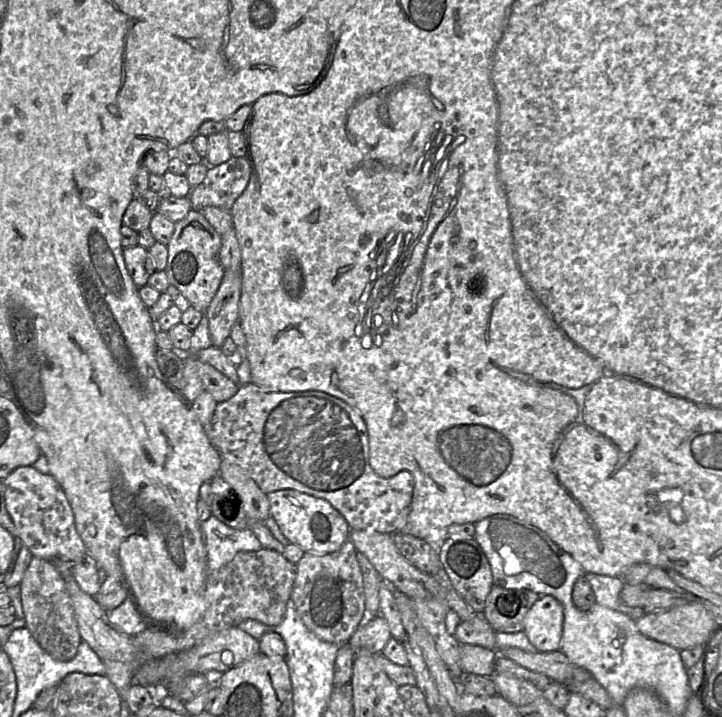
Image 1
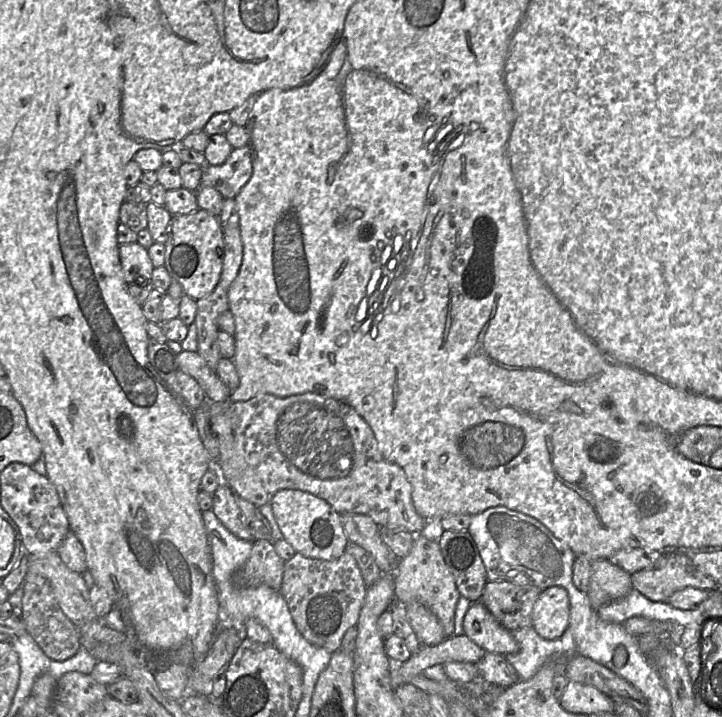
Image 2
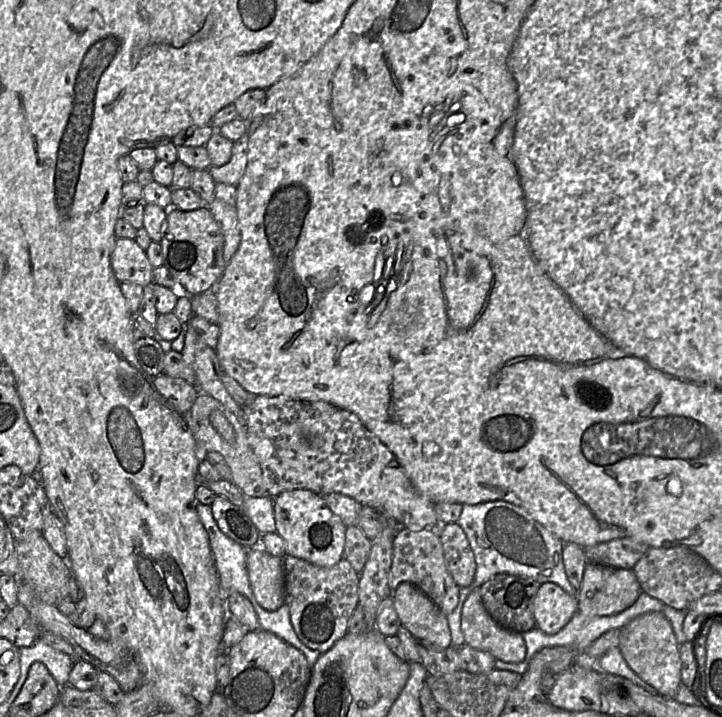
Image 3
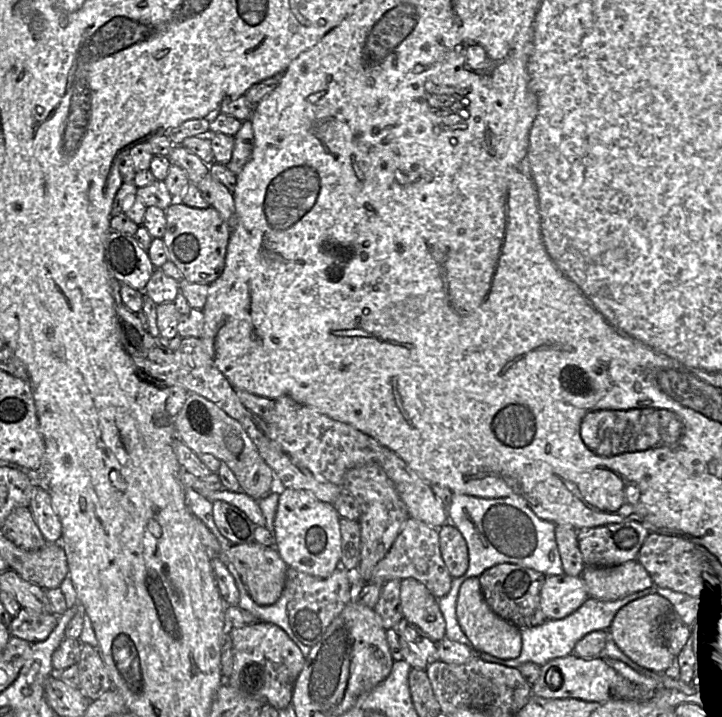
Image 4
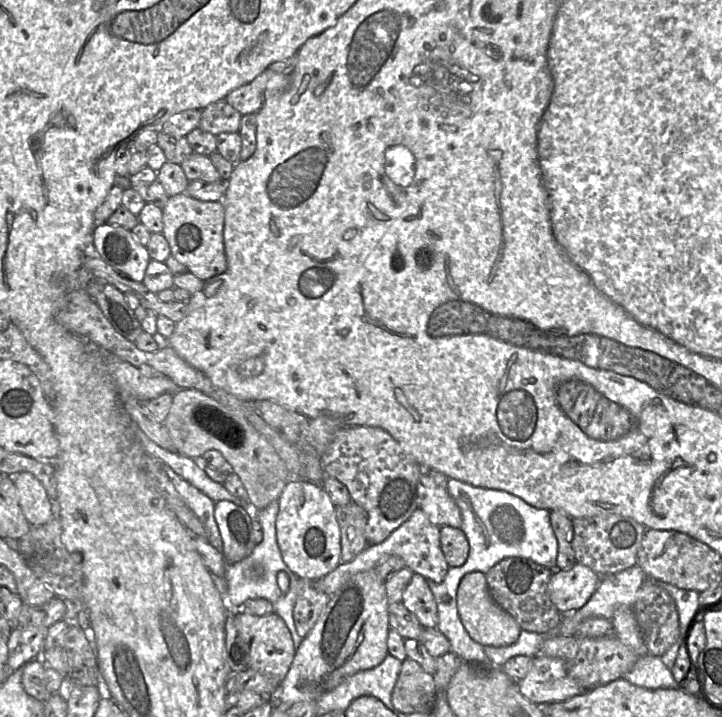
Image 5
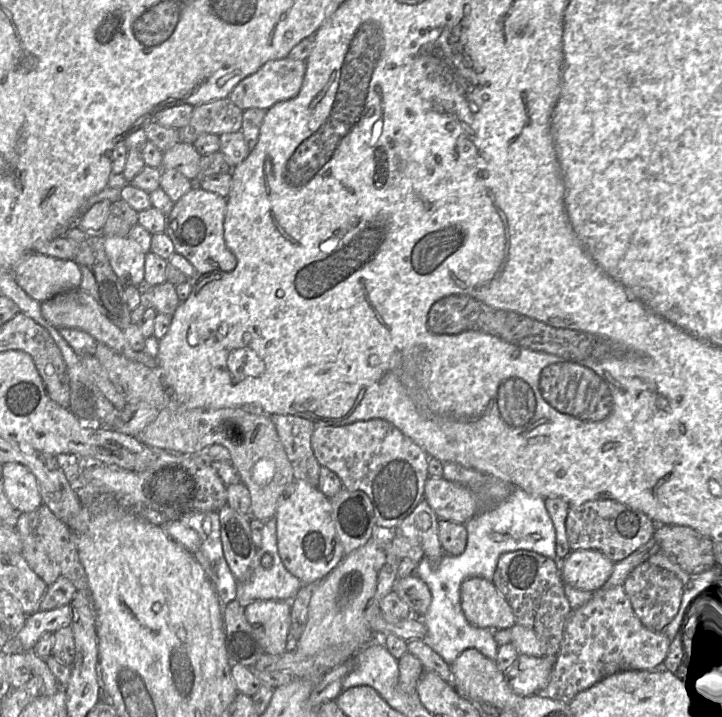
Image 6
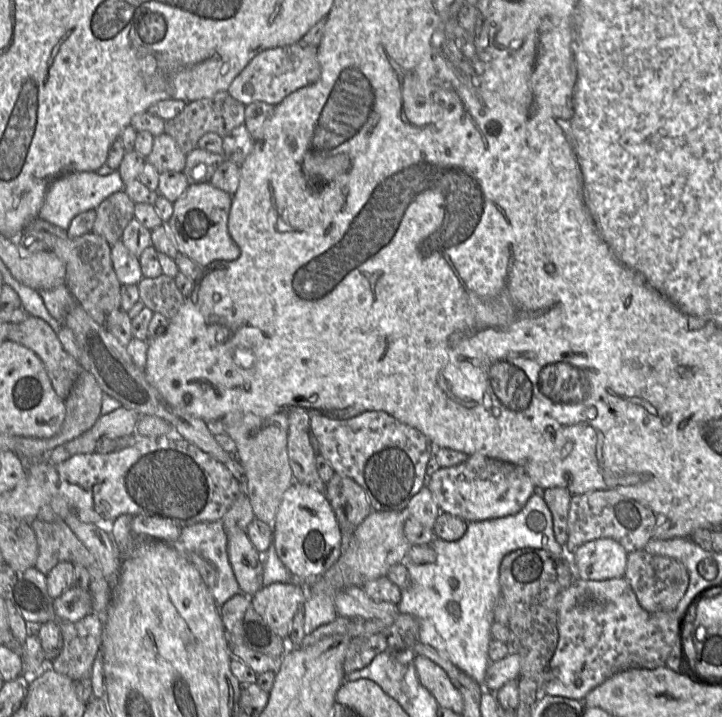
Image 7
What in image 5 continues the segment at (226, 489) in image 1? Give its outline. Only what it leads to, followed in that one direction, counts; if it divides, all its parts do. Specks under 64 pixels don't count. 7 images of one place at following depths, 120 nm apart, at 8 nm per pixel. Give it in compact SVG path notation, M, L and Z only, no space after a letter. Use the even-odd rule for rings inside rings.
M230 501L215 502L214 517L222 538L225 563L236 563L251 554L254 546L253 528L242 506Z

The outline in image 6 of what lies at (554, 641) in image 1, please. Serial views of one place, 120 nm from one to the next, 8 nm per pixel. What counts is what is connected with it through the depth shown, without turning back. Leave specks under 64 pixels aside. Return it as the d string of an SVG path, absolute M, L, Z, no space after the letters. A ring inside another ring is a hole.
M576 550L561 562L560 575L564 584L593 593L606 584L613 568L614 563L598 551Z

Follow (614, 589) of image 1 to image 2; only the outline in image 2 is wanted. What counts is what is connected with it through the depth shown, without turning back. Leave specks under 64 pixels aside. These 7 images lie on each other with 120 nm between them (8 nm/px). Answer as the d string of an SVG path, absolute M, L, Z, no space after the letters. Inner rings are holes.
M634 589L624 598L602 606L597 613L603 621L618 624L640 617L687 626L698 624L704 617L699 611L680 610L666 602L653 602Z

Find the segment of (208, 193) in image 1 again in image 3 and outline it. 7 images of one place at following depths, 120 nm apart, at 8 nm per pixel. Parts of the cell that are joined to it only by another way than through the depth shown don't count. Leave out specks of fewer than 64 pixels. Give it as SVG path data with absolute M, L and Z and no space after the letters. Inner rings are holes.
M248 130L239 139L233 142L232 155L228 163L222 166L213 166L208 169L215 183L224 183L236 186L245 174L248 162Z

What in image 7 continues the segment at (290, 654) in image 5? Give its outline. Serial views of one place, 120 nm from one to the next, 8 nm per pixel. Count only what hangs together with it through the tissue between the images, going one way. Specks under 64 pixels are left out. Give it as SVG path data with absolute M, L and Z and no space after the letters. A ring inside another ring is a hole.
M308 582L272 583L250 597L254 610L281 638L288 638L294 615L306 599Z

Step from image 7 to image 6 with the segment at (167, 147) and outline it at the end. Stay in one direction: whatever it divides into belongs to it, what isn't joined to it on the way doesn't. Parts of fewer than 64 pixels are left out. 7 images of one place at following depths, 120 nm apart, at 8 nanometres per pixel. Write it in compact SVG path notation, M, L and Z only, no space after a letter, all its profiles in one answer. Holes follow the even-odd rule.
M179 142L163 152L161 169L175 169L196 182L200 171L201 155L191 143Z

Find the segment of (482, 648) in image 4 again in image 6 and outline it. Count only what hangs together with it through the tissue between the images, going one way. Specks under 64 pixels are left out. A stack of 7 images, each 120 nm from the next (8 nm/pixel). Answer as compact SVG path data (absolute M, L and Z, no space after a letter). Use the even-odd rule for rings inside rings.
M482 577L466 578L460 585L461 609L466 620L480 628L510 629L516 624L514 614L494 584Z

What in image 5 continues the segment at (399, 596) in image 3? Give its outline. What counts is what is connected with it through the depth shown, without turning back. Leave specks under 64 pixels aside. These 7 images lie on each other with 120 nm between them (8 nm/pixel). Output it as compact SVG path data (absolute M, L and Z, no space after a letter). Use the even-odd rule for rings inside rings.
M414 573L406 586L402 601L405 608L416 616L423 628L436 628L437 606L426 579Z

